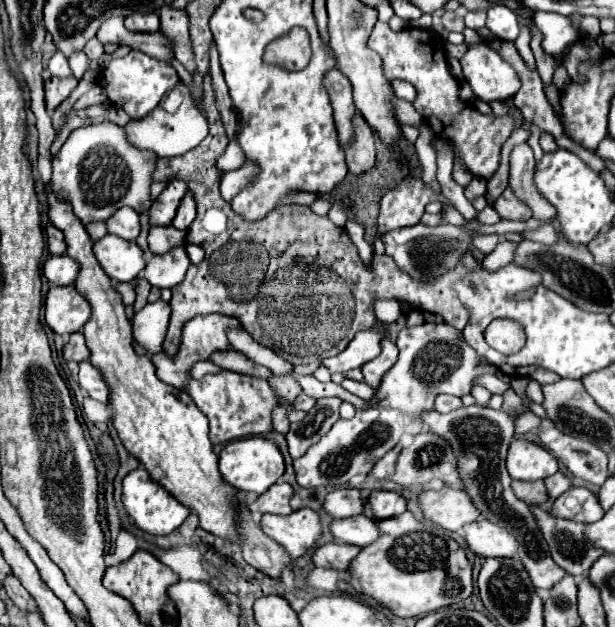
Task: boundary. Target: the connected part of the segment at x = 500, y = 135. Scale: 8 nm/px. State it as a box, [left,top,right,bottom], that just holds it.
[368,21,514,179]

